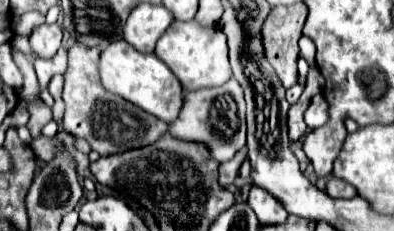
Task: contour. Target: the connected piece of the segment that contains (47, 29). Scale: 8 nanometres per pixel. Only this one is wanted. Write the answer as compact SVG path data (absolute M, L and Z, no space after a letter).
M43 24L41 28L37 28L37 32L29 36L31 52L41 60L53 58L61 46L61 36L63 36L63 30L59 24L51 24L51 26Z

